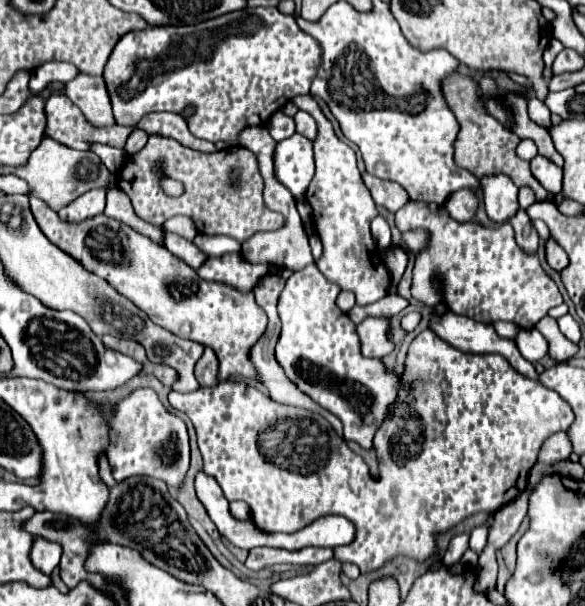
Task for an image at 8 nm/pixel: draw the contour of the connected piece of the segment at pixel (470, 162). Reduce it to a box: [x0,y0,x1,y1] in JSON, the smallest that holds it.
[443,74,551,200]

